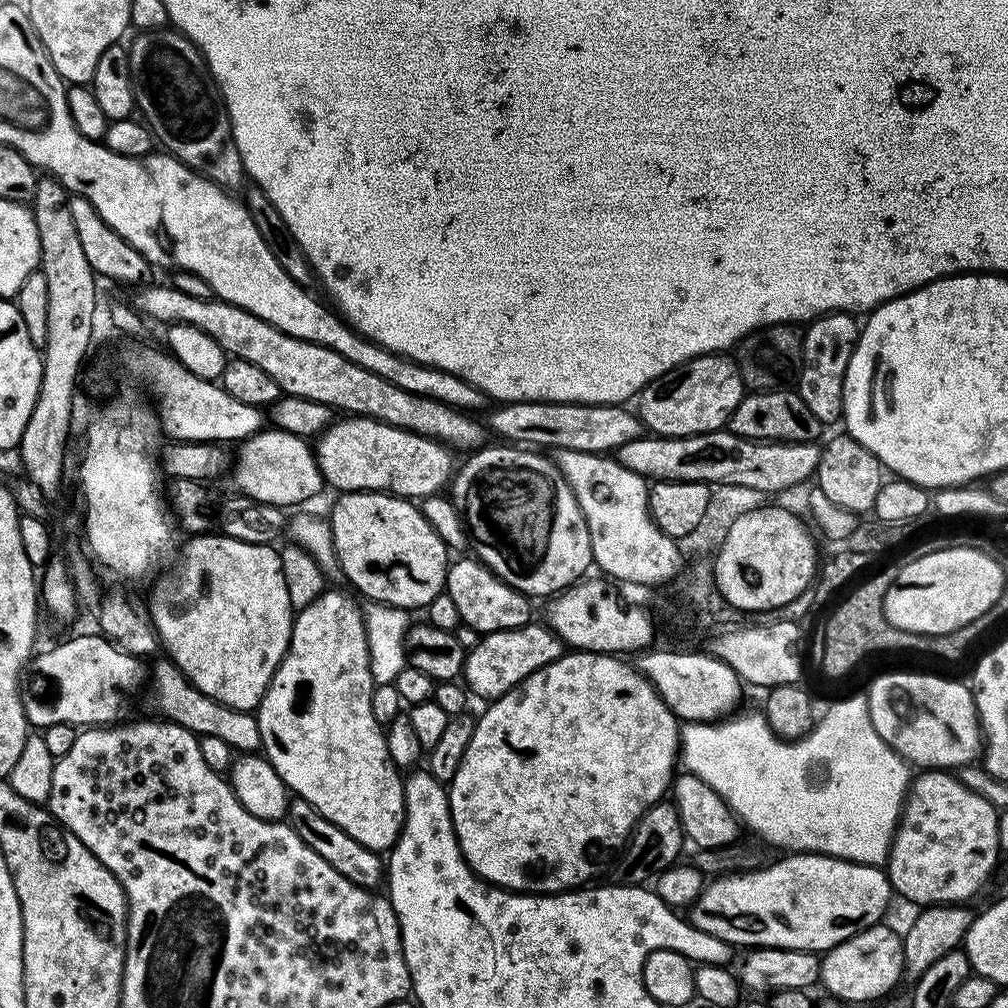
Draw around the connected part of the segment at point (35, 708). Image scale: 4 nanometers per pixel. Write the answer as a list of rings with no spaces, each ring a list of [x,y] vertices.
[[[103,635],[98,636],[76,636],[73,640],[64,640],[61,644],[56,644],[53,648],[48,648],[45,652],[37,651],[33,655],[27,669],[26,679],[22,684],[22,691],[20,697],[22,698],[22,706],[24,707],[24,713],[28,719],[29,725],[33,729],[43,730],[54,726],[55,724],[71,724],[73,726],[116,726],[121,722],[127,721],[128,716],[132,712],[132,703],[136,700],[136,695],[140,692],[140,687],[145,687],[146,684],[146,664],[141,657],[134,656],[117,646],[111,639],[105,638]]]

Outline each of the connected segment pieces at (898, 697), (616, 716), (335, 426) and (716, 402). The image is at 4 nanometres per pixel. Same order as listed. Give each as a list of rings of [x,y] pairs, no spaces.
[[[884,672],[872,680],[866,691],[868,713],[874,730],[891,744],[900,757],[920,770],[960,770],[963,764],[972,764],[981,759],[986,748],[982,735],[980,713],[971,687],[960,680],[947,680],[944,676],[931,676],[928,672]]]
[[[569,651],[530,674],[521,684],[491,701],[484,713],[479,713],[474,738],[470,738],[470,746],[462,758],[460,768],[450,781],[448,801],[458,846],[462,850],[464,860],[480,879],[496,885],[497,888],[525,894],[570,892],[591,885],[592,876],[598,875],[604,867],[607,869],[613,863],[614,857],[632,835],[632,829],[636,827],[645,810],[665,799],[666,793],[672,787],[674,773],[677,771],[676,764],[678,768],[682,728],[676,713],[666,706],[666,702],[639,667],[632,665],[631,668],[624,660],[627,659],[616,654]]]
[[[352,416],[351,418],[342,418],[333,423],[327,431],[325,431],[315,445],[314,451],[316,453],[316,461],[320,467],[320,473],[324,476],[324,483],[330,489],[337,488],[337,493],[343,494],[346,492],[387,492],[393,496],[399,496],[401,498],[417,498],[416,496],[432,496],[435,492],[440,492],[449,487],[450,481],[454,476],[454,464],[452,468],[452,456],[454,457],[453,449],[448,445],[440,443],[438,440],[431,440],[425,436],[419,436],[413,432],[407,432],[401,428],[395,428],[389,424],[384,424],[381,420],[371,420],[369,416]]]
[[[709,354],[695,356],[678,368],[661,376],[658,380],[651,380],[638,393],[640,412],[638,419],[649,433],[657,436],[697,436],[703,432],[719,432],[727,425],[728,419],[738,410],[738,406],[746,395],[746,385],[740,373],[739,363],[732,360],[728,354]]]

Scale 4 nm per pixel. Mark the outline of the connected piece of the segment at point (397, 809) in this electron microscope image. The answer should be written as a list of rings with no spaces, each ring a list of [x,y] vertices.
[[[325,590],[320,597],[305,609],[297,611],[292,621],[292,643],[288,645],[288,653],[284,655],[283,662],[278,666],[266,694],[260,699],[260,707],[255,713],[260,731],[260,748],[263,755],[274,766],[274,770],[282,778],[282,782],[288,788],[289,793],[296,792],[301,801],[309,808],[314,808],[322,813],[334,826],[338,826],[354,842],[362,842],[372,852],[387,853],[396,847],[396,840],[404,829],[404,780],[401,769],[390,758],[388,749],[388,737],[381,723],[376,720],[372,709],[372,694],[374,681],[372,678],[372,663],[368,653],[368,627],[364,624],[364,613],[361,605],[356,605],[344,592],[331,592]]]

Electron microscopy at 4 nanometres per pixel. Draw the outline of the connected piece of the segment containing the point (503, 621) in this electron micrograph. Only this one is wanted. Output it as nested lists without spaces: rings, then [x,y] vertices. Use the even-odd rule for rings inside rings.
[[[453,559],[448,566],[446,595],[454,598],[454,606],[458,606],[461,625],[472,627],[481,634],[523,628],[533,619],[532,608],[528,605],[531,604],[529,597],[499,580],[492,569],[480,563],[479,559],[471,559]]]

